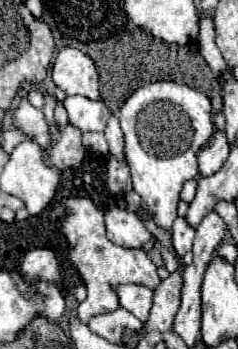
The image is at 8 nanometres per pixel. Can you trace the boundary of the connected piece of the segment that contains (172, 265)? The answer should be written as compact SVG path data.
M156 241L155 247L162 253L164 257L164 266L168 270L169 273L172 273L178 269L178 261L176 261L176 257L170 253L159 241Z

